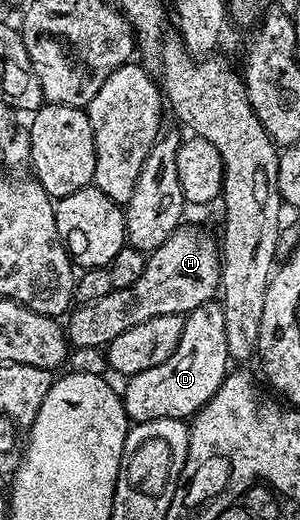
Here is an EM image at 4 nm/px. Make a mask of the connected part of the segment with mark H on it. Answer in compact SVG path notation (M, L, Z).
M181 225L160 247L147 255L145 273L132 287L113 289L101 301L76 306L66 316L65 330L72 348L102 347L112 343L125 329L149 321L149 317L182 315L186 317L197 305L216 298L219 291L221 247L199 227Z

